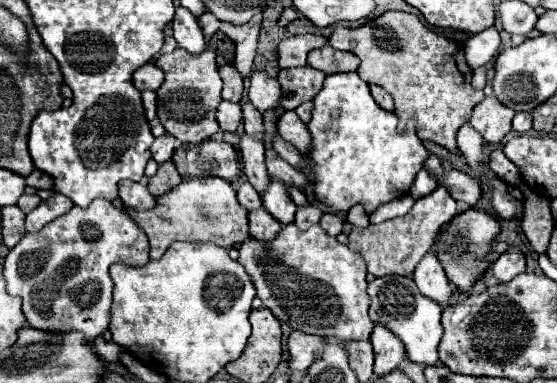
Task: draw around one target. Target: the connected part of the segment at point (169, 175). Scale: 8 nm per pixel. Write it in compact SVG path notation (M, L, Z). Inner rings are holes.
M168 160L168 162L162 162L162 164L158 166L158 172L156 172L156 174L150 178L150 182L148 182L148 190L158 198L158 196L170 192L170 190L172 190L174 186L178 186L180 182L182 182L182 178L180 178L176 166Z

